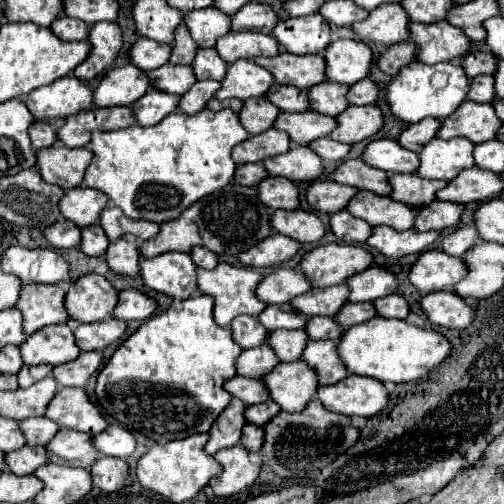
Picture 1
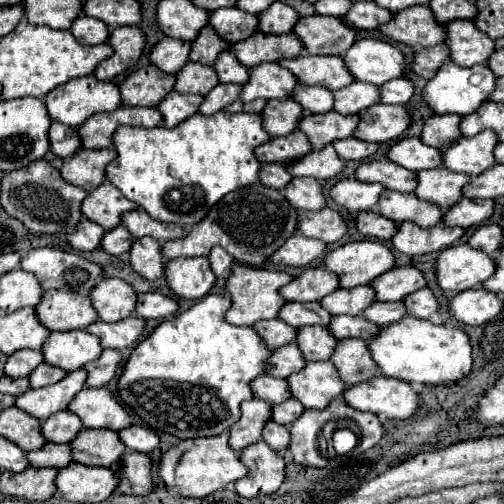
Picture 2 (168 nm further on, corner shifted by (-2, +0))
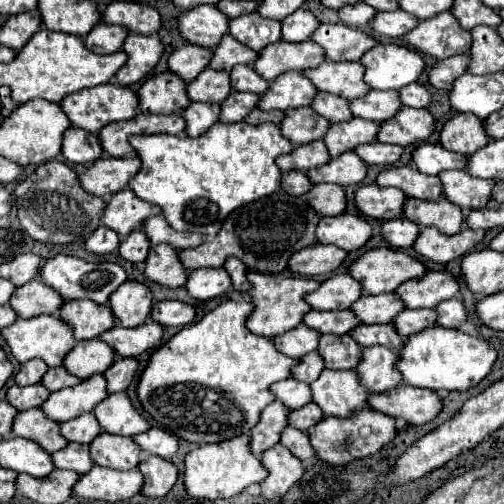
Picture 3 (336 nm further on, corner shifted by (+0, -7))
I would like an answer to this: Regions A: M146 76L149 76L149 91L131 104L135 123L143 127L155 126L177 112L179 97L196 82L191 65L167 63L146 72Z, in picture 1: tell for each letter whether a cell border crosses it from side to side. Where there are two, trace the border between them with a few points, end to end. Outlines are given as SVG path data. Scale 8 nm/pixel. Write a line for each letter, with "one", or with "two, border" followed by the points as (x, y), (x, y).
A: two, border (150, 88), (167, 91), (178, 97)

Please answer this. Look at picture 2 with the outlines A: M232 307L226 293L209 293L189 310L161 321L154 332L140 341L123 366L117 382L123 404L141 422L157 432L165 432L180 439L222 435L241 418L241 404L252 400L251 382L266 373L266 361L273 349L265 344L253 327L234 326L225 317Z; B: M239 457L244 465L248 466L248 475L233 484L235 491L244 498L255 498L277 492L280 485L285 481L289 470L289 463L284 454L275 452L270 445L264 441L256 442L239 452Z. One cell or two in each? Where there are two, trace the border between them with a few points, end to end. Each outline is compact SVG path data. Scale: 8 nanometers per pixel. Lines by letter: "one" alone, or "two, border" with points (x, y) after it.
A: one
B: one

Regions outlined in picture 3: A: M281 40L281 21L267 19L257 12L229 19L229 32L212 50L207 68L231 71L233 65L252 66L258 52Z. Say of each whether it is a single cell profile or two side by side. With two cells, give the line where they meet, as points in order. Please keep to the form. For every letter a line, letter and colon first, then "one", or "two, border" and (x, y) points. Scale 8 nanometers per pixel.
A: two, border (229, 32), (233, 38), (257, 52)

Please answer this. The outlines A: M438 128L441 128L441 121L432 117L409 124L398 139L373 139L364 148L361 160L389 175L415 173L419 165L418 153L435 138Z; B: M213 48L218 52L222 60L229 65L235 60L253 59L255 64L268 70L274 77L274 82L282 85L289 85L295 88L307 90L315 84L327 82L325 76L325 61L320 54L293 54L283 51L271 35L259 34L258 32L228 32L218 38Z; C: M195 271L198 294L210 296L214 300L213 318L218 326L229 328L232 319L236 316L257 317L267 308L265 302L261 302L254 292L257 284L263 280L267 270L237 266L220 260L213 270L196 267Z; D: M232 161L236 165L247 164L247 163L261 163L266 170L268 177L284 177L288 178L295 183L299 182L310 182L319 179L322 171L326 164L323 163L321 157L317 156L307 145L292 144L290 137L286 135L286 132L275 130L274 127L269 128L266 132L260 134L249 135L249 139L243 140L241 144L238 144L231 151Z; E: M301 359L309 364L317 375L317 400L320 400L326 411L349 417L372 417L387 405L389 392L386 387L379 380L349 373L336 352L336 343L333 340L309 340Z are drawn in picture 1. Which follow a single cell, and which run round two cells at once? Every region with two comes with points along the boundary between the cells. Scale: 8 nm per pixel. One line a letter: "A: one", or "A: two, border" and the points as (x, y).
A: two, border (397, 139), (403, 147), (417, 153)
B: two, border (281, 49), (272, 56), (259, 55), (253, 59)
C: one
D: two, border (292, 144), (286, 151), (269, 155), (263, 158), (261, 162)
E: two, border (349, 374), (337, 382), (319, 385)

